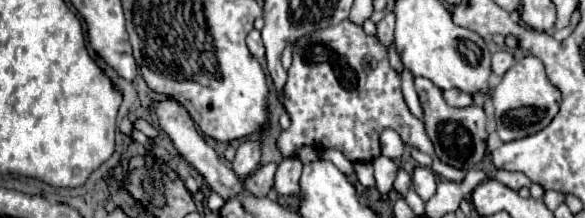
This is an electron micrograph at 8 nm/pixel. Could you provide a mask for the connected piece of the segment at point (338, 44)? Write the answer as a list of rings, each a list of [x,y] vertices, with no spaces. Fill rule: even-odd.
[[[342,20],[336,26],[316,30],[296,42],[294,62],[288,68],[288,80],[284,86],[284,108],[292,118],[290,128],[284,130],[278,138],[278,148],[284,156],[294,156],[302,144],[310,144],[314,148],[338,148],[350,162],[372,162],[380,156],[380,142],[378,142],[380,132],[386,128],[394,128],[404,140],[404,144],[414,146],[426,152],[428,156],[432,156],[434,172],[438,172],[440,176],[452,182],[462,182],[466,176],[466,170],[444,164],[436,156],[434,144],[426,134],[424,122],[414,118],[404,102],[404,96],[400,90],[400,76],[388,64],[386,48],[378,42],[376,36],[364,34],[362,26],[352,24],[350,20]]]

